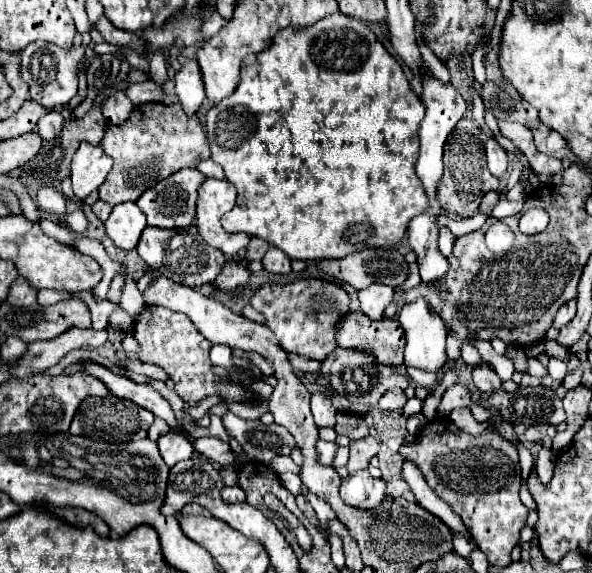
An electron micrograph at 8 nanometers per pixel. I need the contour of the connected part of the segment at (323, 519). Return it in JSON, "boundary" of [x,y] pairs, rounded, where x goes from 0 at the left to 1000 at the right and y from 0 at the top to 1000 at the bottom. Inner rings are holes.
{"boundary":[[[510,848],[508,860],[515,866],[520,876],[527,880],[527,887],[534,890],[537,908],[541,908],[541,914],[544,914],[544,925],[551,925],[551,928],[554,928],[554,911],[568,904],[568,897],[561,894],[561,887],[557,887],[547,873],[537,873],[537,869],[534,869],[530,862],[524,860],[515,848]]]}

